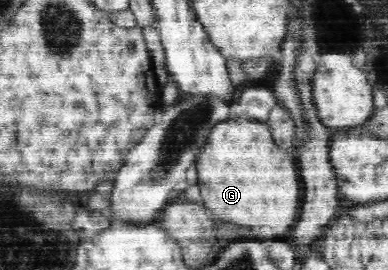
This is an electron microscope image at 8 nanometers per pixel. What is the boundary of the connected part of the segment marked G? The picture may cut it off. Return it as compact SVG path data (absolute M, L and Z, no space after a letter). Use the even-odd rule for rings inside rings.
M234 116L217 123L209 132L208 138L197 154L197 175L201 199L207 209L213 209L215 217L221 221L233 221L245 227L263 227L289 229L299 215L301 187L295 159L283 157L280 144L272 138L271 127L266 122L249 120L247 117Z

